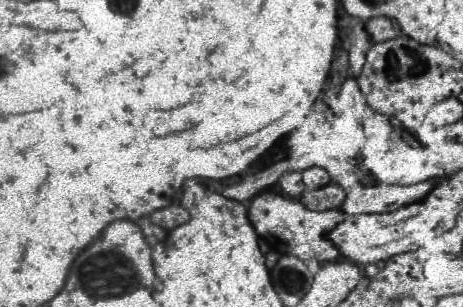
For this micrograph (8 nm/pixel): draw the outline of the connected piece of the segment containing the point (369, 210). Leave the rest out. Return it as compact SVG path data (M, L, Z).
M434 180L414 184L414 186L358 186L350 196L346 196L340 206L346 214L376 214L376 212L392 212L404 204L416 202L424 198L434 186Z

